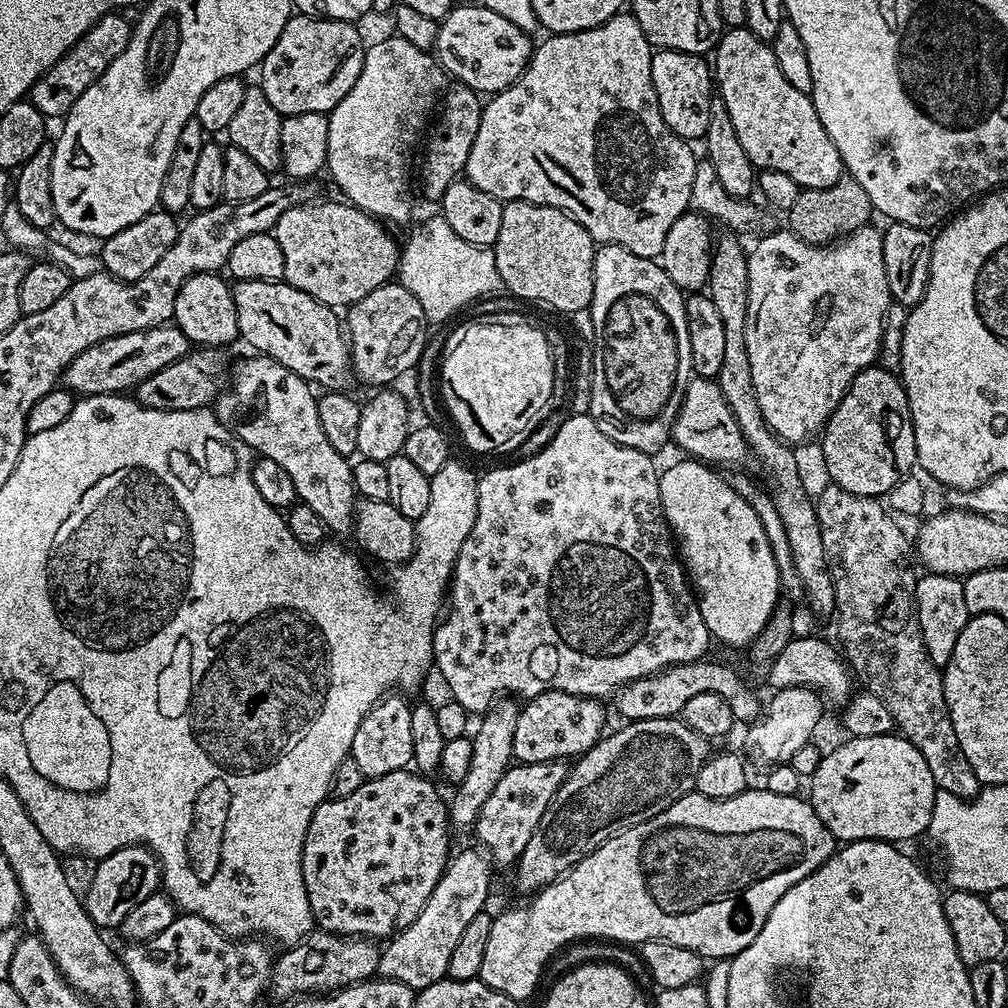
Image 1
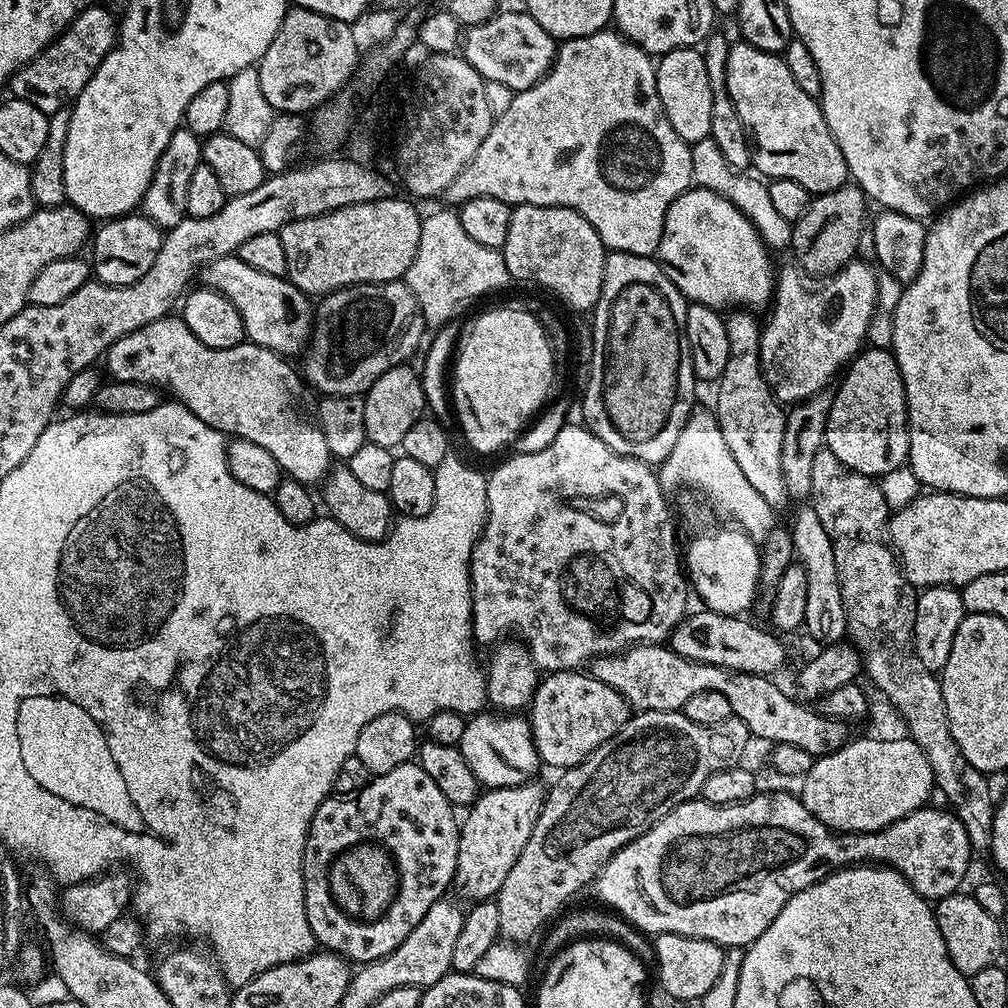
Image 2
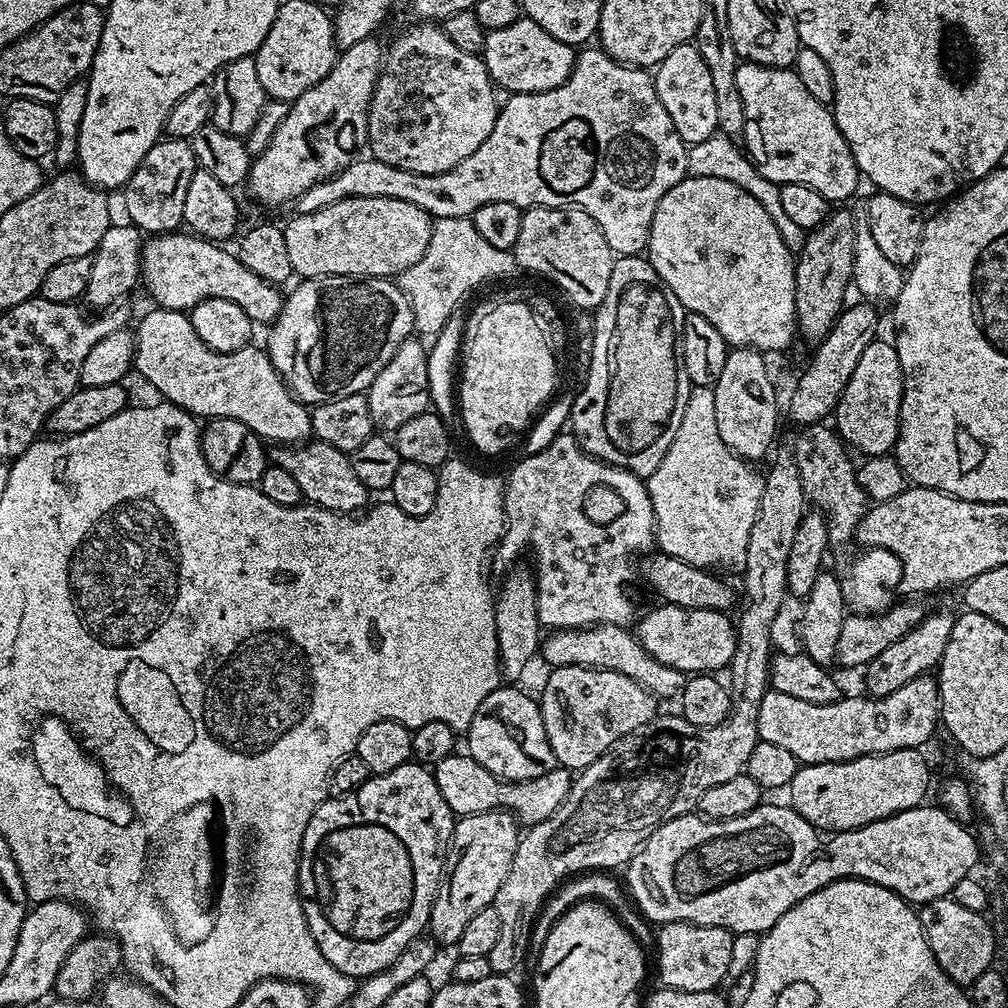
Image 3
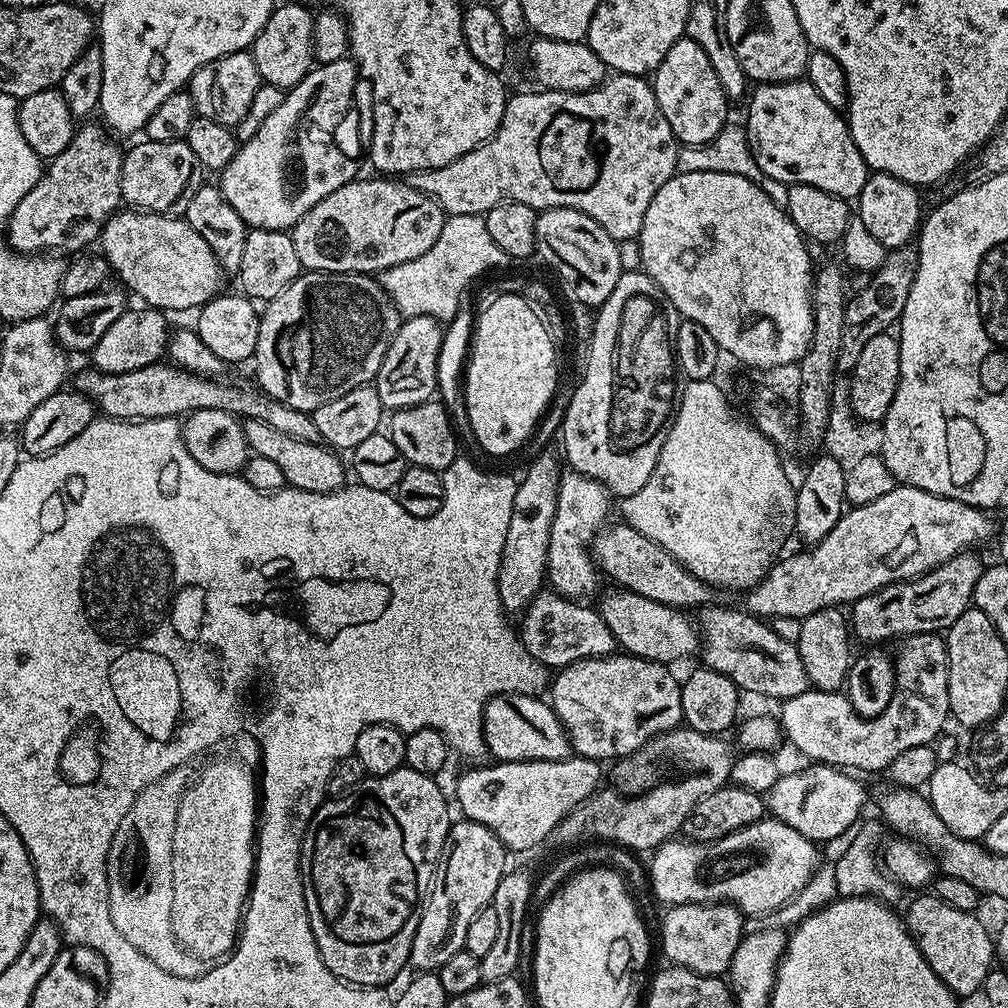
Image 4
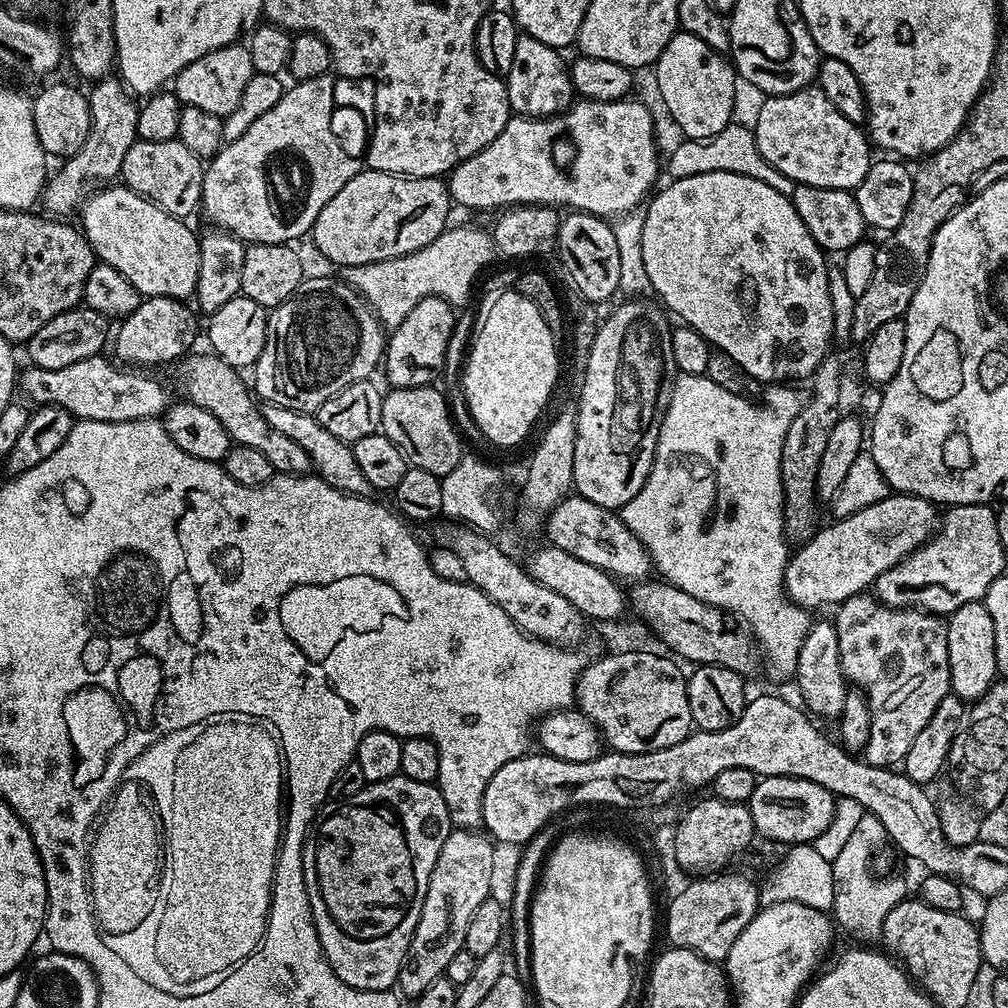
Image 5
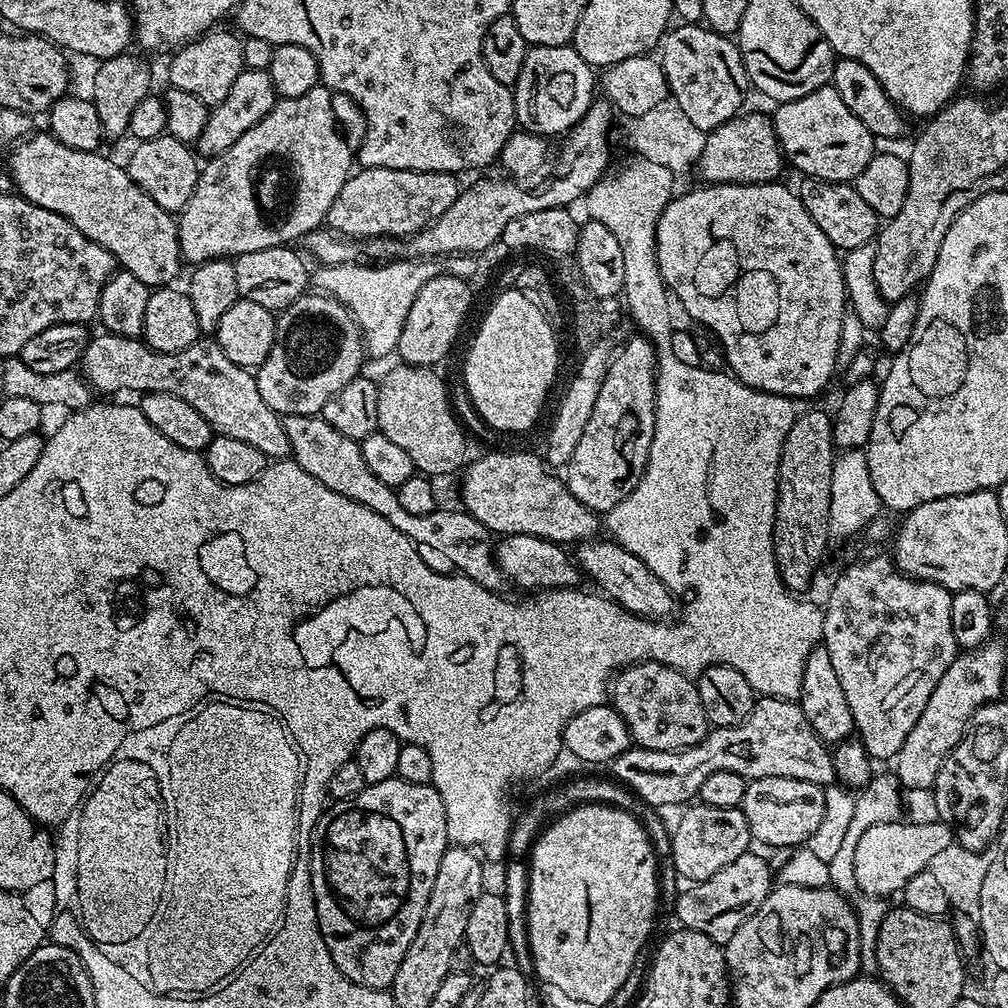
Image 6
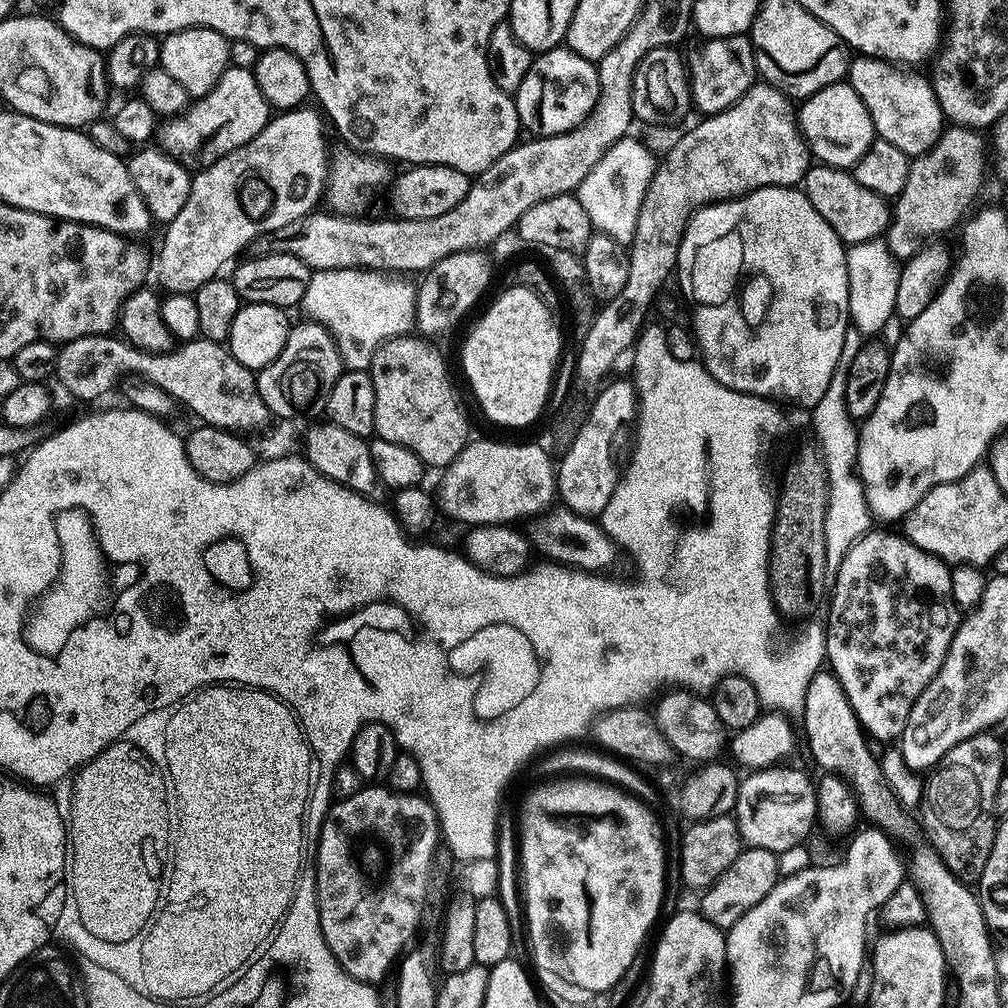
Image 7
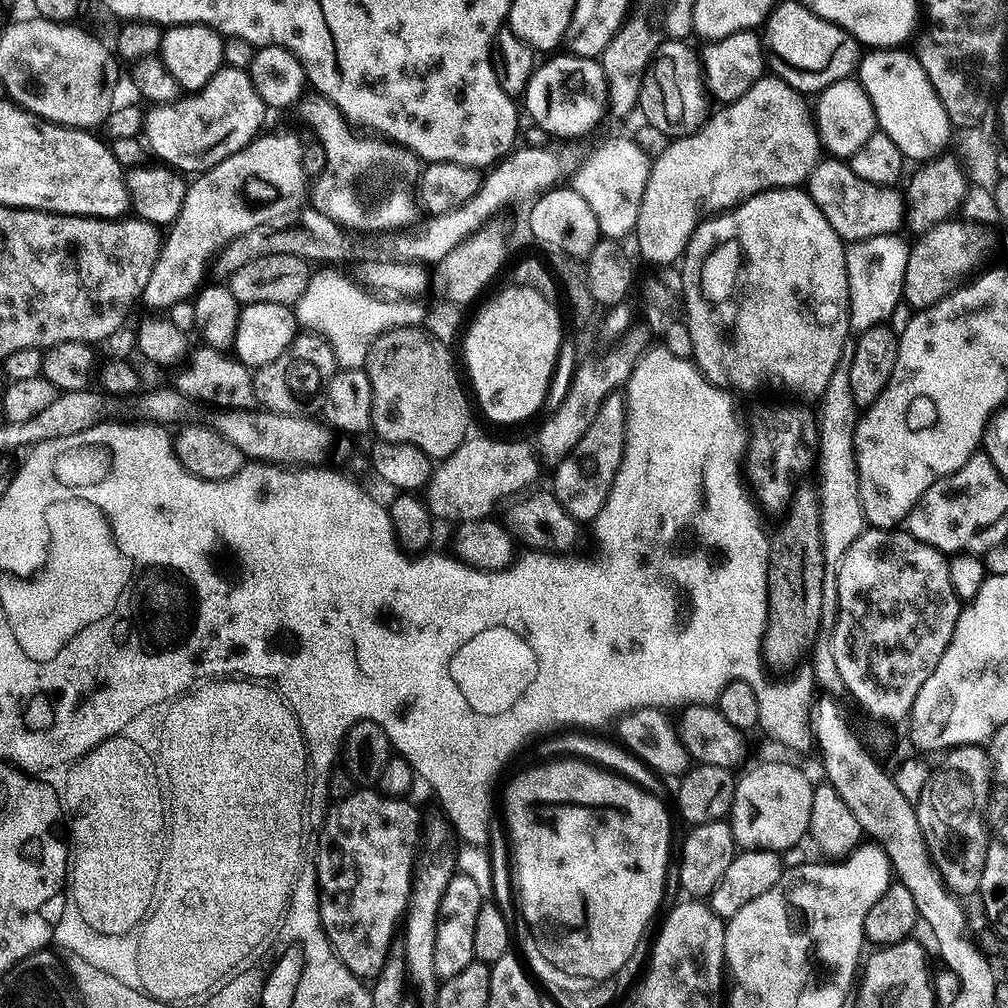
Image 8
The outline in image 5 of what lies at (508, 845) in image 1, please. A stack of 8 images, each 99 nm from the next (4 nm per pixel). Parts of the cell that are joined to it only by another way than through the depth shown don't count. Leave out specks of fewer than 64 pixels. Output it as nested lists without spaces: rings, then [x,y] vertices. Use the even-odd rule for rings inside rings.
[[[453,830],[449,832],[446,842],[442,842],[442,851],[438,853],[438,862],[434,862],[434,870],[430,874],[430,882],[426,886],[426,898],[422,902],[422,914],[418,918],[418,926],[412,935],[408,947],[408,957],[400,971],[398,992],[401,997],[415,998],[444,975],[446,966],[450,966],[450,958],[462,951],[466,942],[466,930],[470,926],[470,918],[474,910],[489,899],[492,888],[492,847],[493,841],[487,835],[476,830]]]

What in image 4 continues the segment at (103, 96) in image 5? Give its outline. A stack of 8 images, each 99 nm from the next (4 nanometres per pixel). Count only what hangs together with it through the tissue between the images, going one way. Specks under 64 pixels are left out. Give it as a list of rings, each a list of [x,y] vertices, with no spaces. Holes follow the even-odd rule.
[[[84,122],[77,127],[70,146],[47,161],[34,190],[14,206],[14,214],[8,220],[6,239],[17,252],[79,253],[99,241],[101,230],[121,207],[122,148],[104,137],[105,129],[99,123],[88,123],[92,122]]]

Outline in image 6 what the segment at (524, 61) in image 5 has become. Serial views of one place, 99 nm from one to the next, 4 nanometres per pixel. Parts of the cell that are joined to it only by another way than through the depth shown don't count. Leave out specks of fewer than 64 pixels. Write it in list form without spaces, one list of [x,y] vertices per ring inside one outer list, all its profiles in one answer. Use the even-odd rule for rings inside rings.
[[[537,44],[529,47],[526,62],[522,62],[522,74],[518,74],[514,85],[517,125],[523,131],[545,138],[575,128],[594,99],[592,74],[594,68],[583,61],[572,46]]]

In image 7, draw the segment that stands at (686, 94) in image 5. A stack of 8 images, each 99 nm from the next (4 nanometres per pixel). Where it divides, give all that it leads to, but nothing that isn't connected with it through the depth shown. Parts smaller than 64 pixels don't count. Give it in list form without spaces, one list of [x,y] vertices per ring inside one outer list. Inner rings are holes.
[[[747,35],[713,36],[699,42],[697,48],[690,49],[688,54],[686,52],[688,88],[692,91],[695,111],[712,116],[738,102],[738,98],[757,83],[756,59],[752,53],[752,41]]]

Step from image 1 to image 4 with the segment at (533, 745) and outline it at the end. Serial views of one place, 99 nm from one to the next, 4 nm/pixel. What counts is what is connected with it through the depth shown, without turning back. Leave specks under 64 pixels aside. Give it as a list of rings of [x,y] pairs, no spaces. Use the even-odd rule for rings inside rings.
[[[627,654],[579,660],[559,669],[550,684],[550,703],[556,717],[562,722],[571,751],[588,760],[615,762],[623,760],[631,752],[637,752],[642,745],[653,740],[658,734],[681,727],[684,724],[681,681],[678,676],[676,680],[672,671],[669,665]]]

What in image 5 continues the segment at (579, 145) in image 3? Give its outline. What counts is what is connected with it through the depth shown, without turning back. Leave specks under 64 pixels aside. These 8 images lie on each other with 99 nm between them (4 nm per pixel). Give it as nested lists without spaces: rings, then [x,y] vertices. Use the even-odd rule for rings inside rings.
[[[580,98],[555,116],[513,115],[506,122],[502,134],[498,134],[490,146],[466,158],[466,162],[447,173],[448,194],[453,205],[460,207],[461,204],[464,208],[504,210],[521,204],[569,204],[569,209],[588,212],[591,216],[619,218],[626,212],[639,209],[649,199],[652,183],[662,172],[662,160],[656,157],[656,150],[655,122],[641,100]]]

